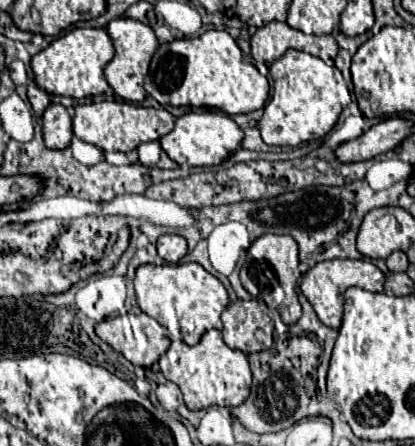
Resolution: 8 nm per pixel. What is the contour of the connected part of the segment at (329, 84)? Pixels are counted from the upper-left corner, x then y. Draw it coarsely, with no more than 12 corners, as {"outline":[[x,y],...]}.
{"outline":[[288,49],[258,121],[268,145],[324,137],[350,103],[342,73]]}

